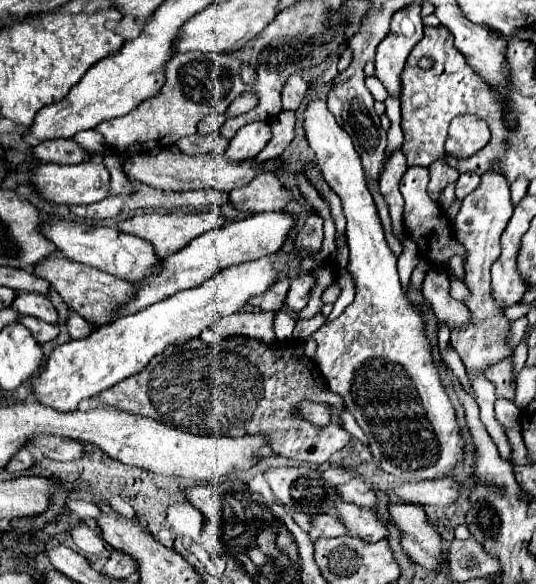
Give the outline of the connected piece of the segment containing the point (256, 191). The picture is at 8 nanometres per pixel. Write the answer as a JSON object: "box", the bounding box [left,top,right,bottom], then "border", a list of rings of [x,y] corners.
{"box":[230,174,290,214],"border":[[[260,174],[248,186],[232,190],[230,202],[246,214],[256,214],[268,210],[284,210],[290,202],[290,194],[274,174]]]}

